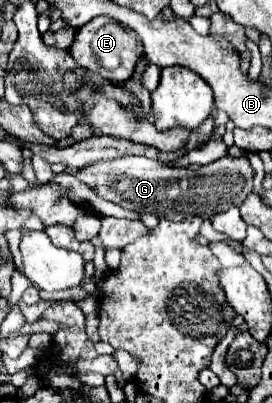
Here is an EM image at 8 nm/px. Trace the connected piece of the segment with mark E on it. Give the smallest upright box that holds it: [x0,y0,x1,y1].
[70,17,142,85]

